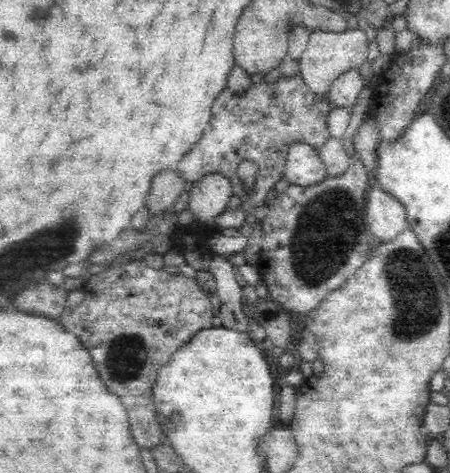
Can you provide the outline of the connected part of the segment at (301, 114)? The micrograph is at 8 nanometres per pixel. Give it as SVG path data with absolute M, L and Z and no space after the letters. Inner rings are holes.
M298 73L274 83L252 83L241 92L224 88L210 105L208 127L190 153L182 157L175 169L180 181L194 185L208 175L219 175L229 185L232 199L238 199L237 210L251 218L260 205L265 205L266 195L283 177L283 167L288 149L296 143L311 145L317 152L332 139L328 119L334 106L328 98L312 93ZM242 160L254 160L259 167L259 191L252 203L241 197L235 169Z

